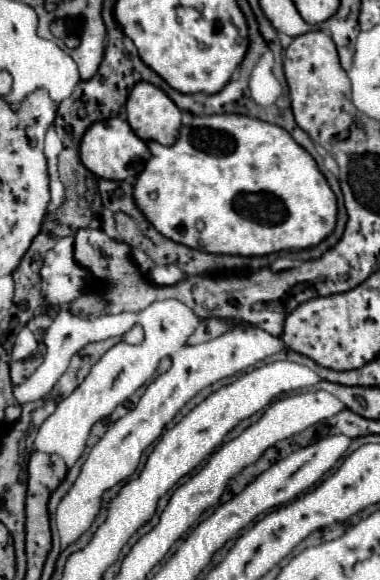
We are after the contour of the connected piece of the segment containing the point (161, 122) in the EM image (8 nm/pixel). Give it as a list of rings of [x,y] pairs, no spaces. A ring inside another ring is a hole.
[[[139,82],[131,90],[129,100],[127,100],[127,122],[141,140],[155,140],[165,146],[171,146],[179,136],[181,110],[175,106],[175,102],[161,88],[153,86],[149,82]]]

